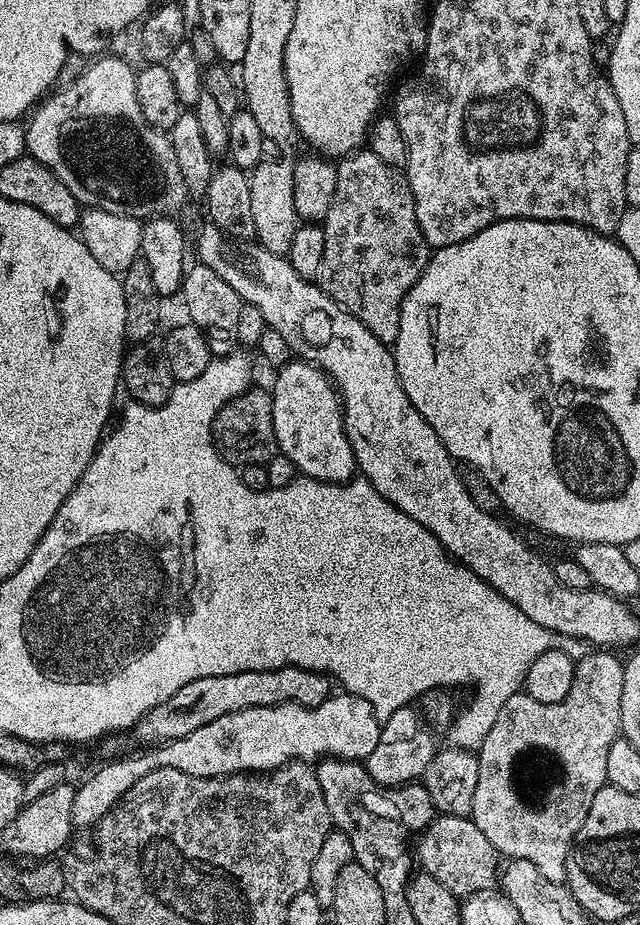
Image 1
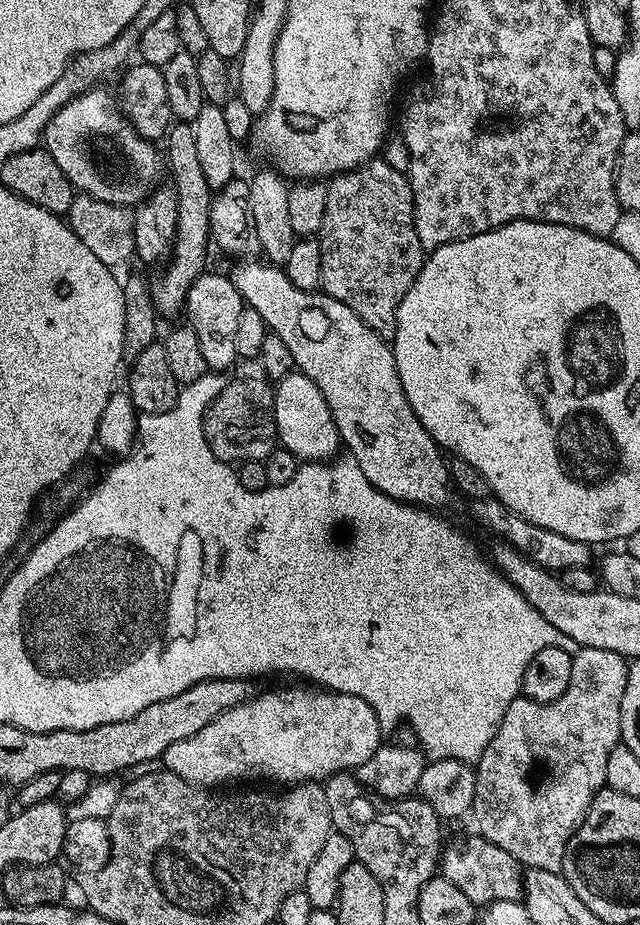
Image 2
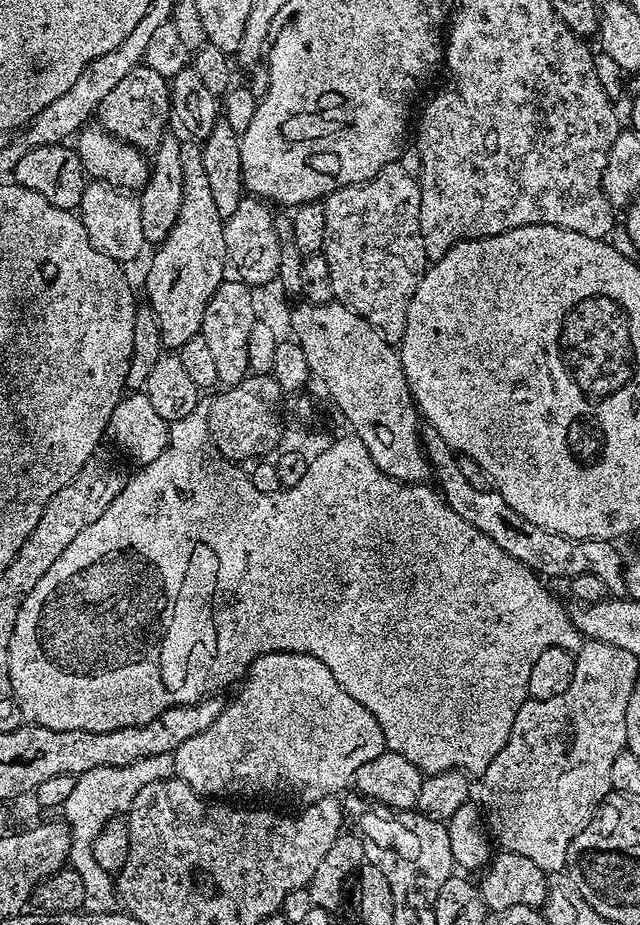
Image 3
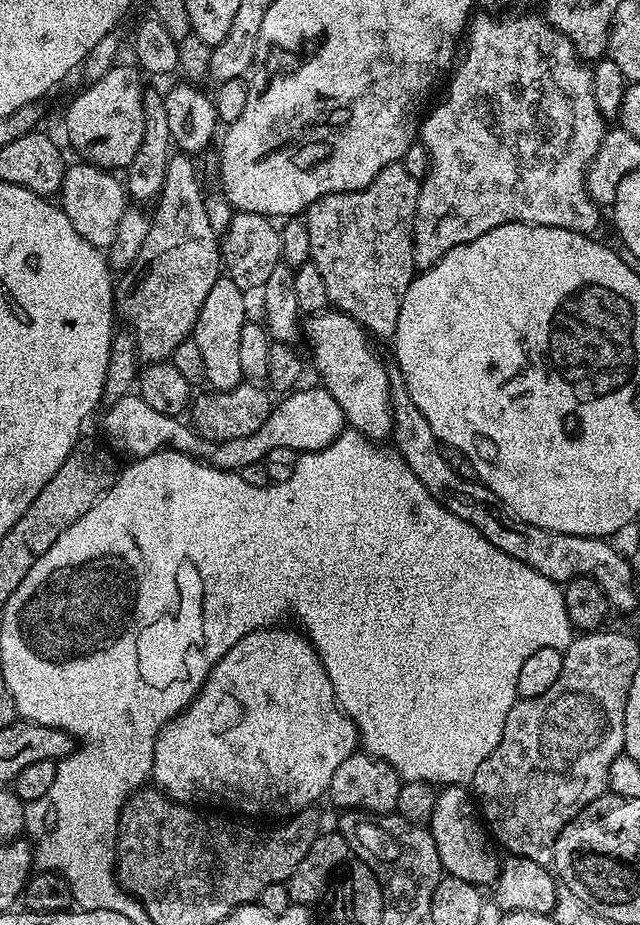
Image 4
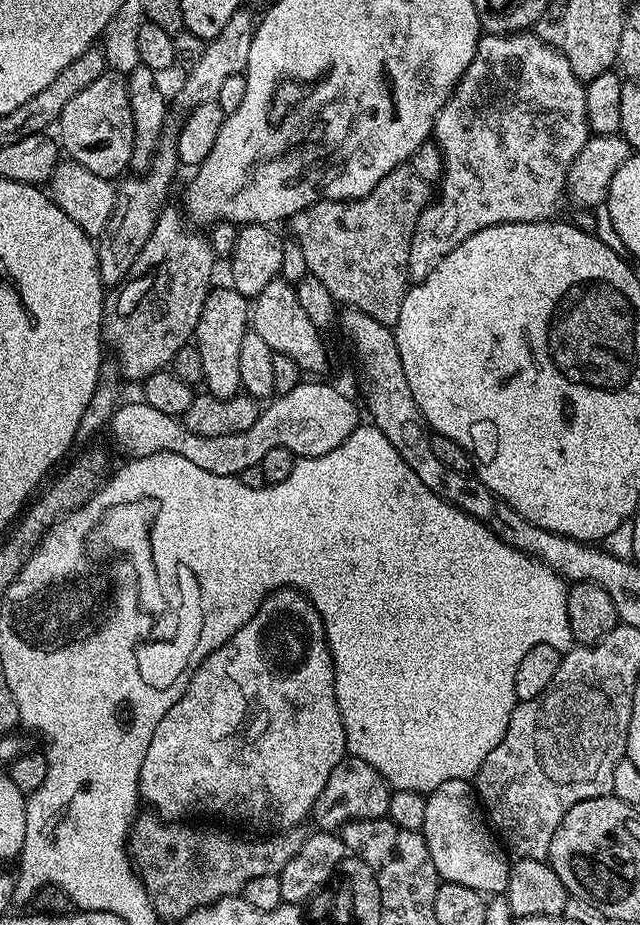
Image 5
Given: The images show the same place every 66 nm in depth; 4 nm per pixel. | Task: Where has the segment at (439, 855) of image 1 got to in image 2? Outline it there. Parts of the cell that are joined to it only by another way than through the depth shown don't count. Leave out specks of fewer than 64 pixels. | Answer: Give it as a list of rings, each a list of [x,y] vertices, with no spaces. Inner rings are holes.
[[[471,834],[460,845],[452,844],[443,849],[438,865],[446,879],[452,880],[466,898],[477,906],[487,906],[499,900],[520,900],[524,895],[524,873],[519,860],[516,860],[502,846],[484,839],[479,834]]]

